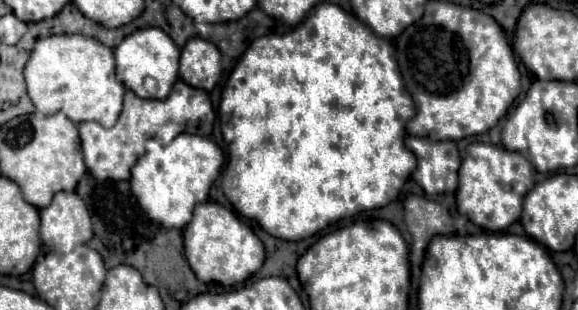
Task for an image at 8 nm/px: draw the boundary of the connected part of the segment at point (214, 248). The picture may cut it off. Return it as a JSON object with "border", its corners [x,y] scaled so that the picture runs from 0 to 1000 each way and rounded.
{"border":[[[349,652],[336,671],[329,723],[318,735],[318,800],[329,865],[349,910],[405,923],[433,897],[457,845],[457,787],[436,735],[401,677],[377,652]]]}

